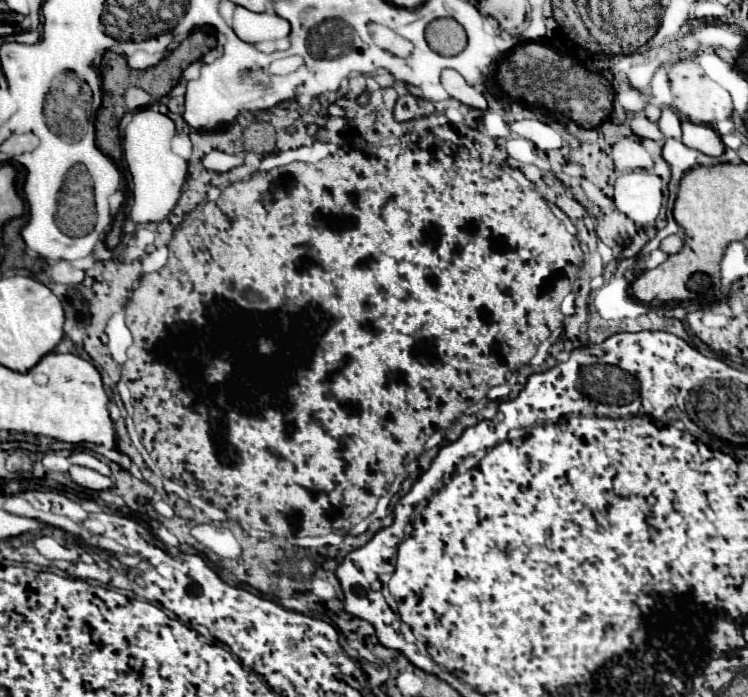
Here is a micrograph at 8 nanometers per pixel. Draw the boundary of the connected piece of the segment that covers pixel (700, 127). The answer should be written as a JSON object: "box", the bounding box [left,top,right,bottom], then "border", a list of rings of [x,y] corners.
{"box":[682,122,724,156],"border":[[[682,122],[682,142],[688,148],[694,148],[702,154],[708,156],[720,156],[724,152],[724,142],[722,138],[716,134],[714,128],[704,126],[704,124],[694,124],[694,122]]]}

